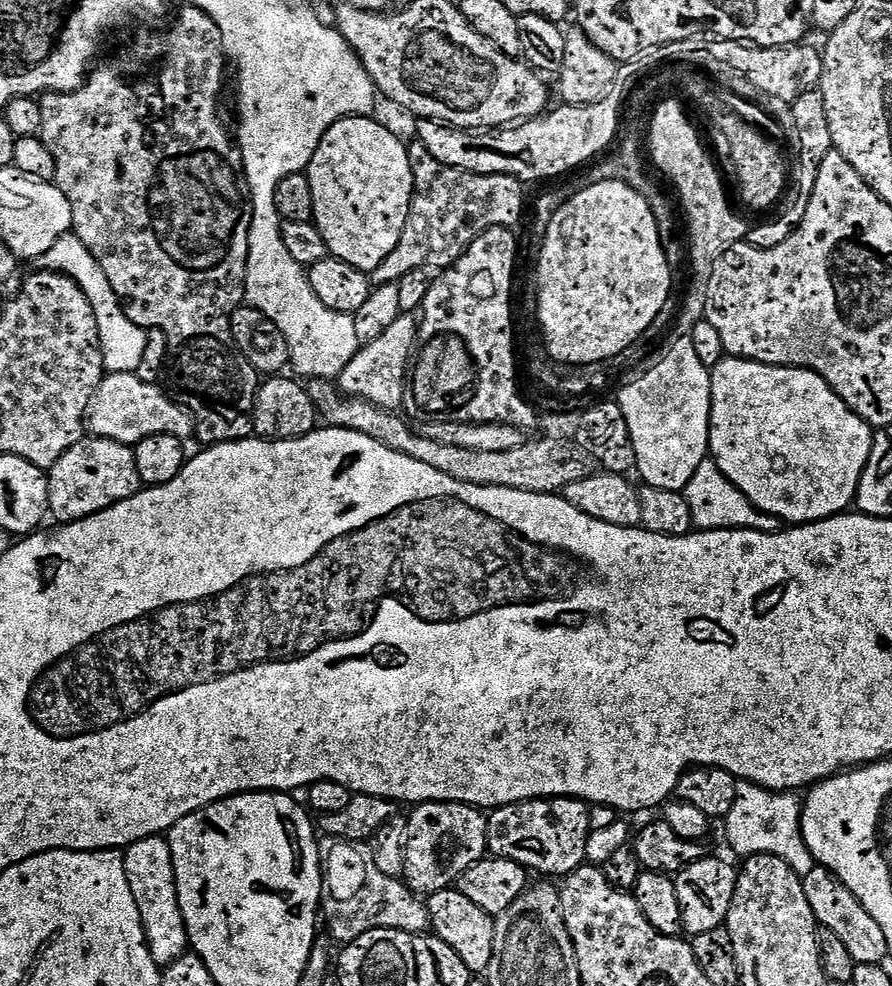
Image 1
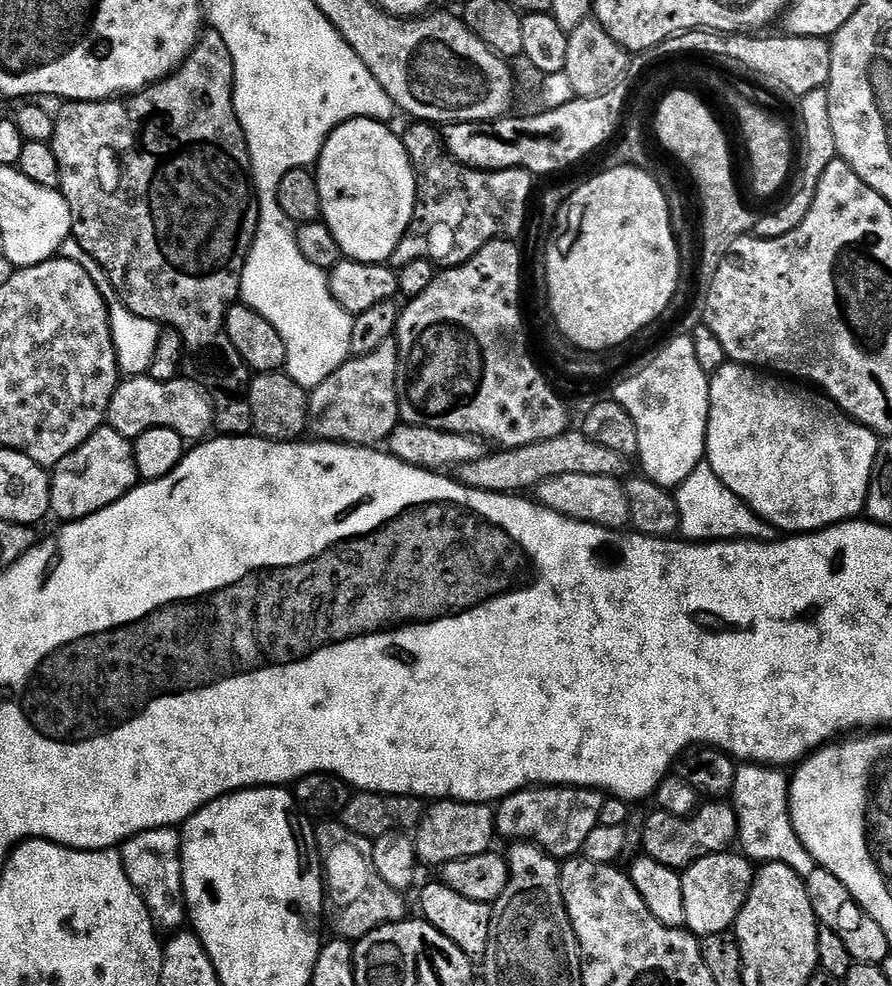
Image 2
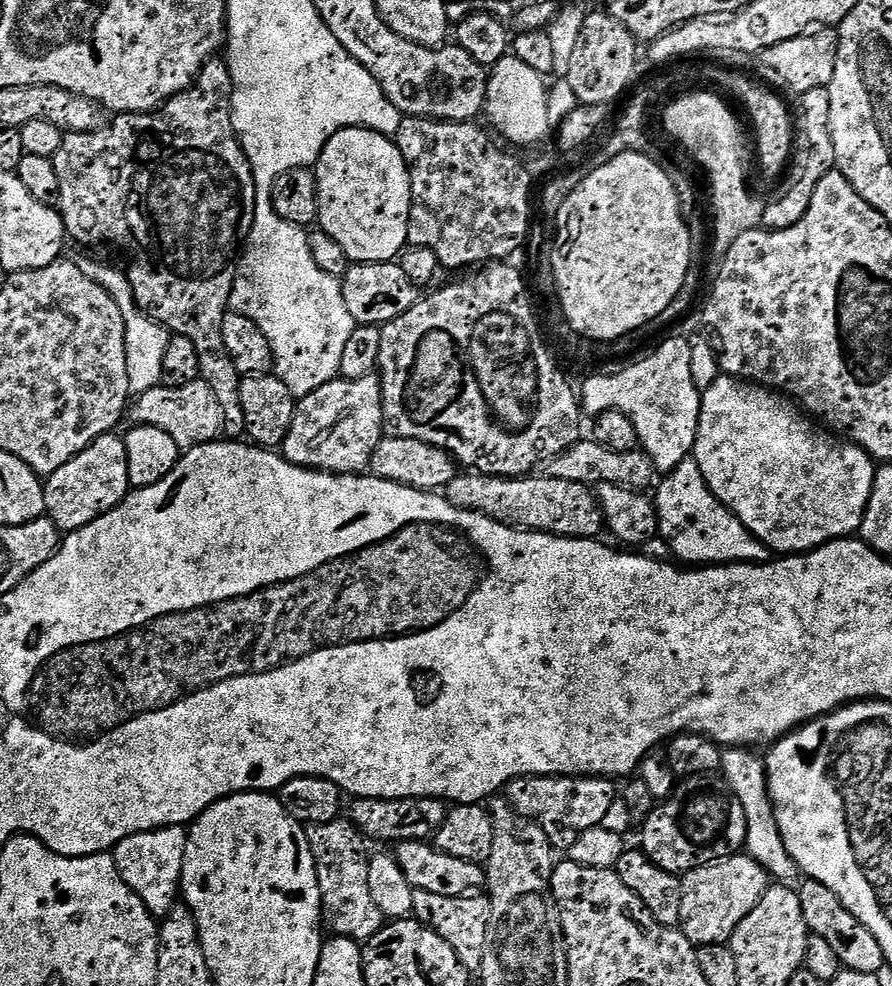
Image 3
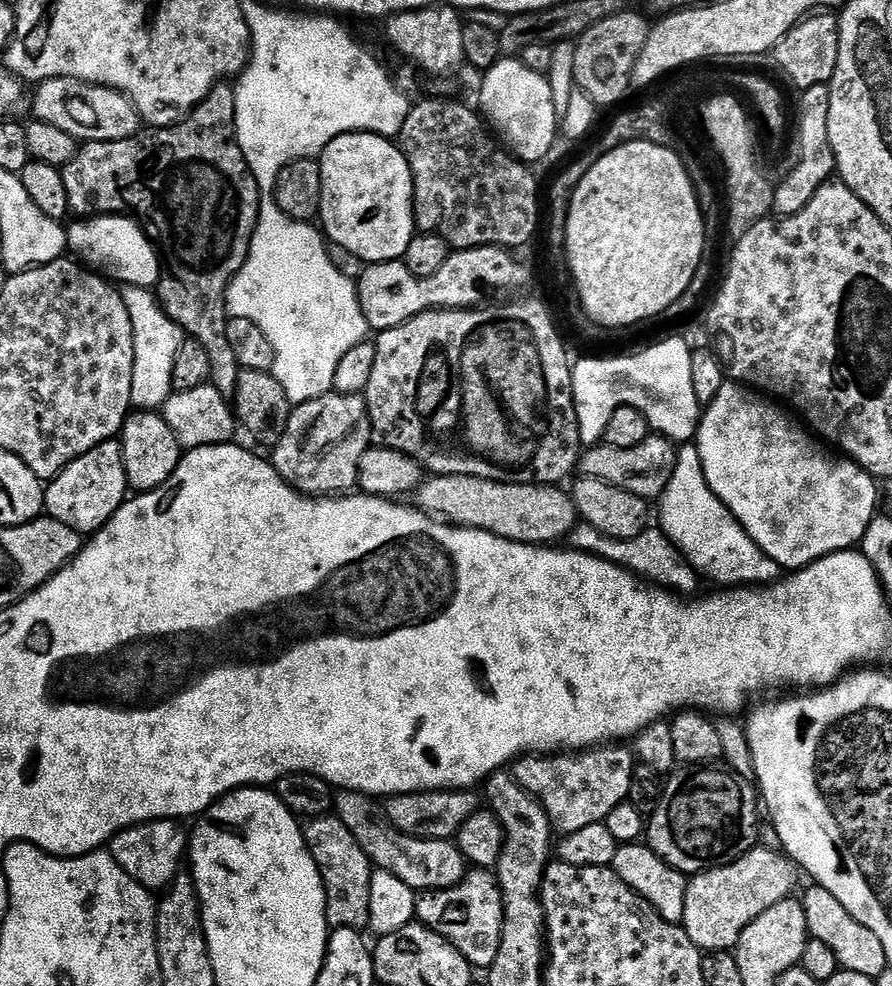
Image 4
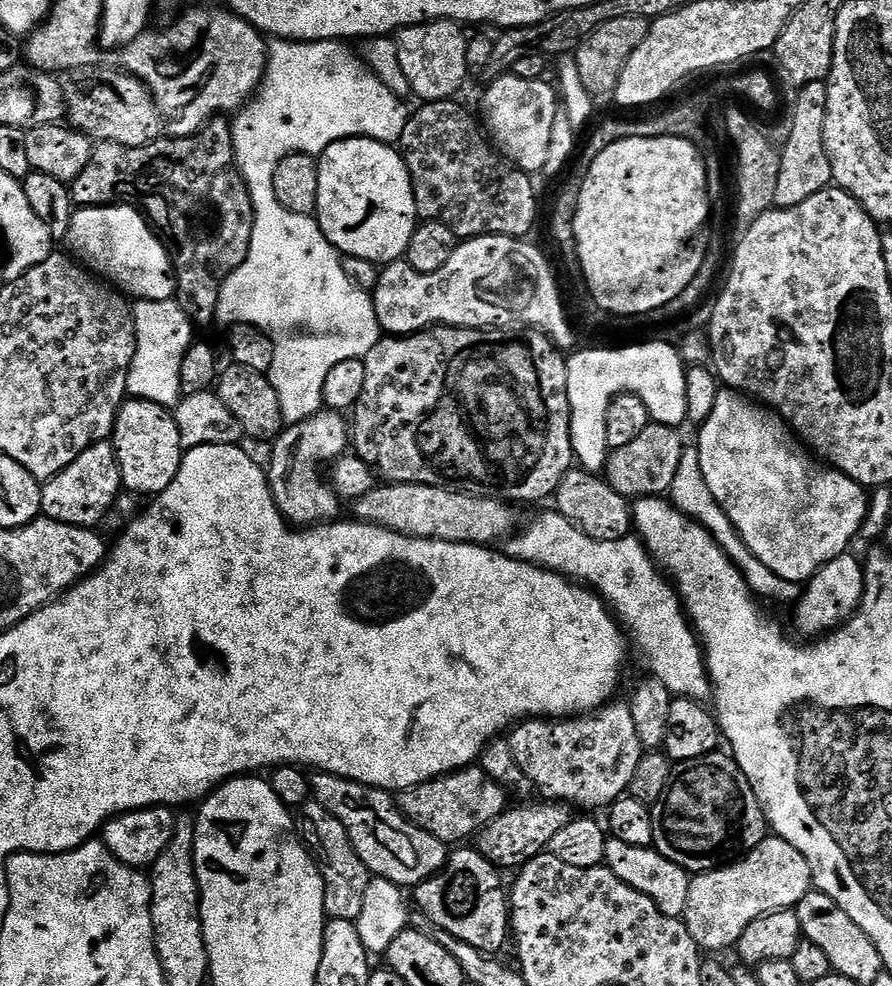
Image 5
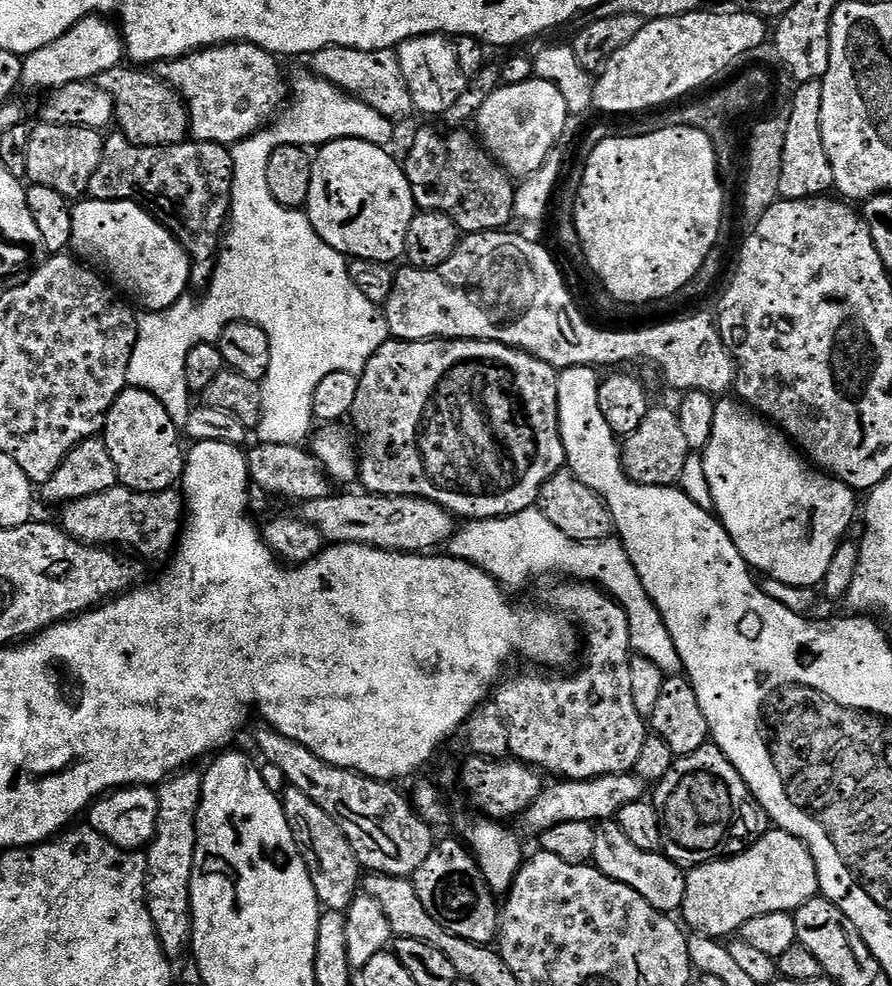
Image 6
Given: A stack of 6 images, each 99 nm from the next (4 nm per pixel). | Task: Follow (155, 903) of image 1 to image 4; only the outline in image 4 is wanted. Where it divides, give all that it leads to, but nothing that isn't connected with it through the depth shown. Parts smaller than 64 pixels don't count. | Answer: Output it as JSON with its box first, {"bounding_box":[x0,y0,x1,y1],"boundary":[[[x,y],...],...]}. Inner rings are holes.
{"bounding_box":[110,820,190,890],"boundary":[[[149,820],[146,824],[139,824],[133,828],[123,828],[110,841],[110,851],[118,866],[130,874],[149,890],[164,890],[171,885],[178,875],[176,867],[180,859],[185,859],[186,849],[190,843],[189,833],[184,832],[185,825],[175,820]]]}

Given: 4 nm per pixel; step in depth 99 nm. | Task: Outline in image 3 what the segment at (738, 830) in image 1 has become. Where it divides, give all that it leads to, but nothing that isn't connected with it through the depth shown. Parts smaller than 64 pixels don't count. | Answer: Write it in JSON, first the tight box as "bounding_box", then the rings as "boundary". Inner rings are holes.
{"bounding_box":[720,747,801,882],"boundary":[[[751,747],[729,748],[722,751],[720,772],[728,785],[727,791],[738,802],[742,802],[742,811],[746,813],[746,842],[744,848],[758,866],[768,871],[769,877],[776,882],[792,882],[795,876],[801,875],[800,868],[794,862],[790,850],[786,850],[786,842],[780,833],[780,824],[776,821],[776,811],[768,789],[768,766],[763,755]]]}

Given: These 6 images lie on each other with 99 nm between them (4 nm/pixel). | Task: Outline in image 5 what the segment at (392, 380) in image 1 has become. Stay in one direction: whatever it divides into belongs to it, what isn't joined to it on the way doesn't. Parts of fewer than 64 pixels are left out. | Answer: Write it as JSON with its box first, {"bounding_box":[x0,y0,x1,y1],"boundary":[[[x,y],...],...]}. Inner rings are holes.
{"bounding_box":[266,412,349,526],"boundary":[[[315,412],[302,422],[287,425],[276,437],[271,448],[272,461],[266,464],[268,485],[285,520],[293,526],[315,526],[335,521],[341,515],[342,501],[331,483],[316,473],[316,467],[319,464],[331,465],[332,461],[349,451],[349,421],[339,412]]]}

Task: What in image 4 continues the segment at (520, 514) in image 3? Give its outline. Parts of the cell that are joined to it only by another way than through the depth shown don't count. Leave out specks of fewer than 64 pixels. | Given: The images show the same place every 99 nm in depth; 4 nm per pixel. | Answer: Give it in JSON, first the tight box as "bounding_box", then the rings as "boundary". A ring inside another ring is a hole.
{"bounding_box":[414,476,578,546],"boundary":[[[432,476],[416,489],[414,504],[428,516],[458,528],[486,530],[523,544],[552,546],[578,524],[572,497],[562,489],[550,484],[503,484],[477,476]]]}

